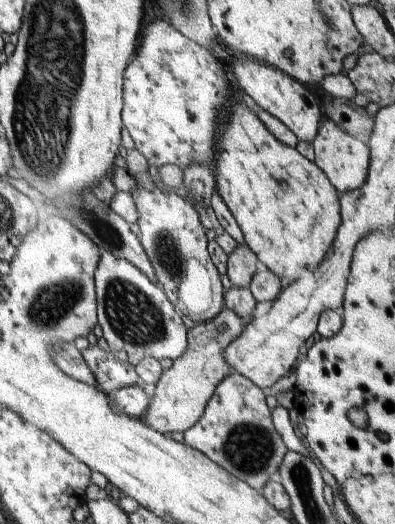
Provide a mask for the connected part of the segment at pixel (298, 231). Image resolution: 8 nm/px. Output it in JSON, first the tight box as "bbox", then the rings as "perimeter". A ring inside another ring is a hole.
{"bbox":[213,103,341,290],"perimeter":[[[233,103],[217,144],[213,164],[217,192],[235,217],[245,244],[282,280],[282,290],[289,282],[311,276],[341,220],[339,198],[329,177],[296,148],[277,140],[243,103]]]}

